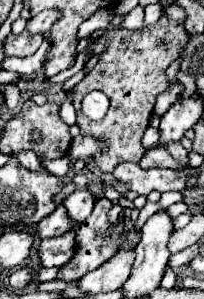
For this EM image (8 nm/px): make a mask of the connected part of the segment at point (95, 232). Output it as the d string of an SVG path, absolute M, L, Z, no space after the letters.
M98 199L96 205L94 205L94 211L92 215L76 229L76 237L78 237L78 253L74 253L74 259L62 267L60 271L60 279L64 281L76 281L76 279L82 279L86 273L94 271L96 267L100 267L104 261L108 261L120 247L136 247L136 243L140 241L140 231L138 229L132 229L128 233L126 239L120 237L122 233L122 223L120 225L110 225L108 223L108 211L114 203L110 199Z

